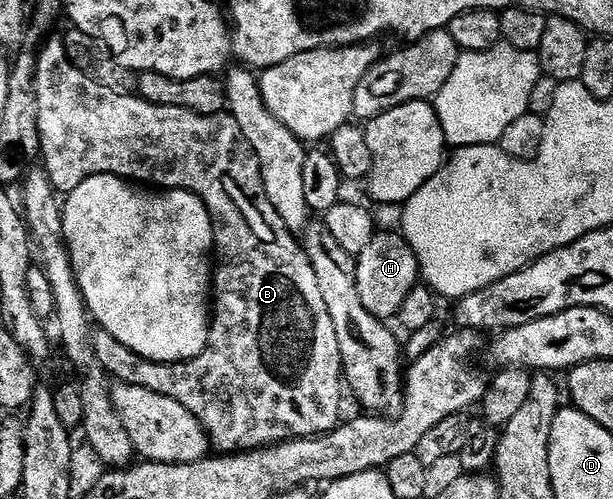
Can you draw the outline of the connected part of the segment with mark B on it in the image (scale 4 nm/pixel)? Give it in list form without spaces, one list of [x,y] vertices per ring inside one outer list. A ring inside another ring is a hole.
[[[57,36],[51,38],[43,46],[43,55],[38,55],[35,64],[35,95],[37,96],[37,128],[39,129],[39,144],[41,154],[47,163],[45,169],[52,182],[74,184],[84,182],[93,176],[114,174],[116,178],[130,180],[135,184],[150,184],[164,190],[188,190],[196,194],[205,204],[215,229],[215,249],[213,251],[213,317],[211,320],[211,336],[207,339],[207,349],[202,350],[196,358],[188,362],[151,362],[137,352],[125,348],[121,340],[109,336],[109,332],[96,329],[91,335],[93,350],[103,369],[116,383],[139,383],[153,392],[164,394],[183,404],[185,408],[203,425],[204,432],[210,438],[210,445],[220,455],[228,456],[248,450],[262,450],[265,446],[275,446],[278,442],[290,442],[293,438],[313,438],[328,434],[340,425],[339,405],[345,394],[345,379],[343,376],[343,361],[341,348],[337,344],[337,328],[333,328],[333,316],[329,316],[329,308],[325,308],[325,300],[321,296],[321,287],[317,285],[317,272],[313,272],[313,264],[309,264],[309,256],[301,245],[300,239],[286,226],[285,220],[277,214],[277,209],[270,203],[265,192],[265,184],[261,176],[261,168],[249,140],[241,132],[237,120],[230,113],[224,112],[213,116],[201,116],[197,112],[189,112],[185,108],[165,108],[157,104],[149,104],[144,98],[132,94],[121,94],[118,89],[111,89],[102,81],[94,82],[90,73],[81,71],[72,62],[66,52],[64,39]]]

